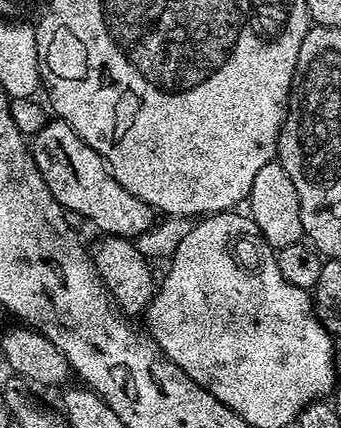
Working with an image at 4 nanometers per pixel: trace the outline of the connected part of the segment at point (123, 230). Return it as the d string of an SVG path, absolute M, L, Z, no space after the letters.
M47 120L46 126L33 134L29 146L30 154L34 156L34 166L40 171L44 183L48 183L48 191L52 191L63 209L73 216L75 213L91 221L99 229L99 234L137 239L155 224L155 210L148 203L136 199L132 191L124 191L124 187L116 183L106 160L92 151L92 147L88 147L80 135L76 135L67 121Z

